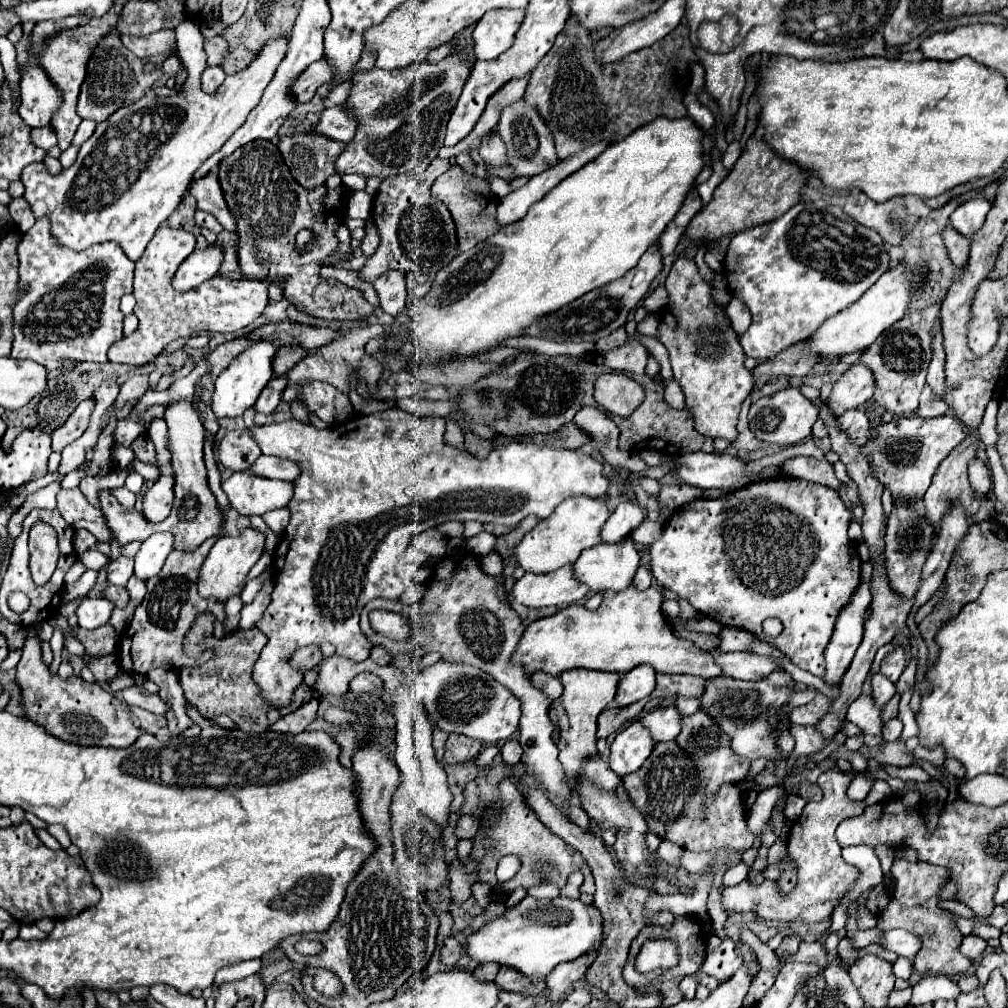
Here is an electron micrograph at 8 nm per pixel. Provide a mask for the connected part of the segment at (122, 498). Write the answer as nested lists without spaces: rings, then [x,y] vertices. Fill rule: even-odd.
[[[118,487],[118,489],[111,489],[110,491],[122,505],[126,505],[126,507],[134,505],[134,495],[126,487]]]

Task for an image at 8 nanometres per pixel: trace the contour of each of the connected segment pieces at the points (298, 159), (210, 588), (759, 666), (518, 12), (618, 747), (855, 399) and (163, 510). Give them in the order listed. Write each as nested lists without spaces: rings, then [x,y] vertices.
[[[312,131],[284,137],[278,143],[278,149],[286,165],[290,167],[292,177],[304,189],[314,189],[318,185],[324,185],[326,179],[336,173],[334,161],[344,147],[346,147],[344,143],[330,141]]]
[[[252,527],[242,531],[238,537],[224,535],[222,539],[218,539],[214,543],[214,547],[210,549],[210,553],[208,553],[208,557],[206,557],[206,561],[202,563],[202,569],[200,569],[200,577],[198,577],[200,597],[214,599],[218,603],[226,603],[230,597],[238,595],[246,585],[246,575],[248,575],[250,567],[262,555],[264,541],[266,541],[266,537],[260,531],[252,529]]]
[[[718,647],[712,649],[714,661],[718,661],[718,667],[724,675],[744,681],[758,681],[766,675],[770,675],[774,669],[780,669],[780,663],[772,657],[754,655],[754,653],[722,653]]]
[[[494,9],[488,11],[474,29],[476,59],[496,59],[514,43],[514,33],[522,25],[524,9]]]
[[[634,721],[614,737],[608,759],[610,769],[620,777],[634,773],[642,767],[642,763],[648,759],[652,749],[654,749],[654,741],[648,735],[646,727],[640,721]]]
[[[852,365],[848,373],[844,373],[824,401],[826,407],[834,415],[842,415],[848,409],[858,409],[864,401],[868,401],[874,393],[874,375],[864,365]]]
[[[162,473],[160,479],[152,485],[152,489],[144,495],[144,517],[152,523],[164,521],[166,515],[170,515],[174,501],[174,475]]]

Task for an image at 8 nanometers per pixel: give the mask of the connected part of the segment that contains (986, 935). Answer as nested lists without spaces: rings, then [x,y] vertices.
[[[983,923],[974,929],[973,933],[985,940],[1000,938],[1002,932],[1000,929],[990,925],[989,923]]]

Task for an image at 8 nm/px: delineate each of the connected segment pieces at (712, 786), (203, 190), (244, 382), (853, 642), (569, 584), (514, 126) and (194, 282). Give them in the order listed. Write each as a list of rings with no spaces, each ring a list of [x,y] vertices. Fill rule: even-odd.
[[[702,709],[692,717],[682,717],[682,731],[676,737],[676,743],[680,749],[686,751],[686,755],[694,761],[696,769],[700,771],[700,781],[706,789],[706,805],[710,805],[710,801],[714,801],[714,795],[720,789],[720,785],[736,783],[740,779],[746,779],[746,775],[748,775],[750,763],[744,761],[742,757],[738,757],[736,753],[732,753],[732,749],[728,747],[726,733]]]
[[[214,169],[214,171],[208,173],[206,177],[198,179],[198,181],[192,185],[190,195],[196,197],[198,209],[214,215],[228,233],[236,233],[234,215],[230,213],[230,209],[228,209],[228,205],[226,205],[226,201],[224,201],[222,187],[220,187],[220,183],[218,183],[218,169]]]
[[[256,341],[252,343],[244,353],[240,353],[214,381],[214,393],[212,393],[212,411],[216,419],[224,417],[238,417],[246,409],[250,409],[260,391],[266,387],[266,383],[272,379],[272,355],[278,351],[278,347],[270,341]]]
[[[862,583],[850,603],[844,607],[836,621],[834,635],[826,647],[826,673],[822,681],[830,687],[838,687],[860,641],[864,631],[864,611],[872,601],[872,593],[866,583]]]
[[[564,565],[544,575],[524,573],[524,577],[518,579],[512,589],[514,601],[526,607],[568,607],[584,599],[588,593],[590,589],[574,579],[572,565]]]
[[[518,101],[510,107],[506,107],[502,111],[502,117],[498,123],[500,123],[502,139],[510,139],[506,163],[510,167],[514,167],[514,177],[534,177],[560,161],[554,151],[554,139],[552,139],[550,131],[546,129],[540,115],[532,107],[526,107],[524,101]]]
[[[212,243],[206,249],[196,249],[176,271],[174,287],[178,291],[188,291],[214,277],[222,265],[224,249],[220,243]]]

